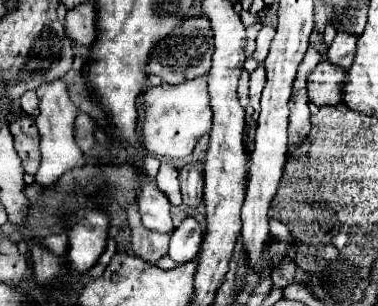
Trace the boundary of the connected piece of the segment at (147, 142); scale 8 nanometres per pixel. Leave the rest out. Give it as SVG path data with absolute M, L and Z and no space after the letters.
M208 75L194 77L190 81L168 85L162 83L158 87L150 87L144 91L144 125L142 125L142 149L157 153L159 157L183 158L194 149L196 141L210 131L212 107L208 99Z

